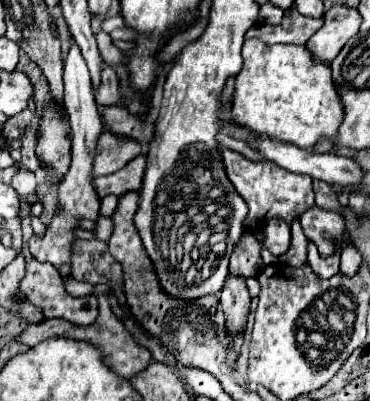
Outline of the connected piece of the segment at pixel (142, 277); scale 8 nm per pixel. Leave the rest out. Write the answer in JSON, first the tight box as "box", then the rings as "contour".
{"box":[108,193,226,383],"contour":[[[126,193],[124,197],[120,197],[118,209],[112,217],[114,233],[108,241],[112,257],[118,263],[122,263],[122,267],[124,267],[124,287],[126,287],[128,307],[138,317],[142,327],[164,343],[166,351],[170,355],[174,355],[176,363],[180,363],[184,367],[208,371],[220,383],[224,383],[224,379],[226,379],[224,345],[214,329],[214,319],[212,319],[218,311],[218,297],[208,295],[198,301],[180,301],[180,299],[170,299],[164,295],[164,291],[158,285],[158,277],[152,267],[152,261],[148,259],[148,255],[142,247],[142,241],[136,233],[134,221],[132,221],[136,207],[138,207],[138,193]]]}

